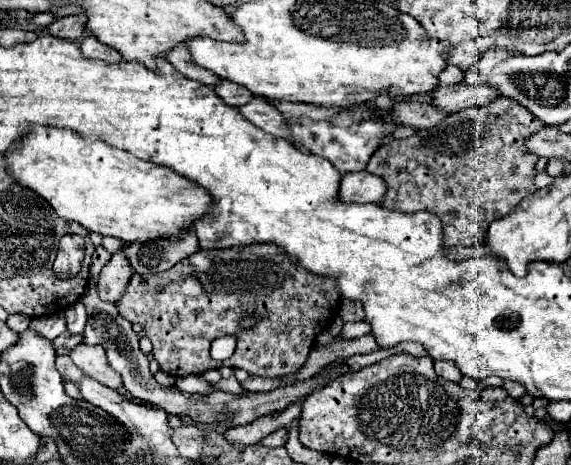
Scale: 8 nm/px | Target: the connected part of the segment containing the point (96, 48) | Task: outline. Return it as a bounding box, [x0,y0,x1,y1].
[80,36,122,62]

